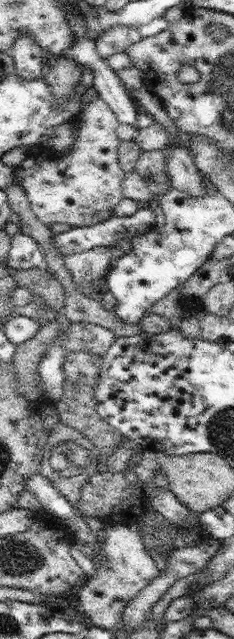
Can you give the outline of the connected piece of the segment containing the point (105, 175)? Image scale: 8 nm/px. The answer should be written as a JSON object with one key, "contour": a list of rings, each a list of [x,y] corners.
{"contour":[[[100,97],[82,106],[79,114],[76,114],[71,122],[77,129],[77,139],[70,153],[66,155],[57,154],[56,156],[30,153],[29,158],[17,168],[17,182],[27,193],[27,198],[37,218],[46,225],[60,222],[71,228],[93,226],[109,220],[114,215],[113,210],[124,199],[122,181],[126,172],[118,164],[117,155],[118,146],[122,143],[122,140],[116,134],[116,127],[120,122],[117,115]]]}

